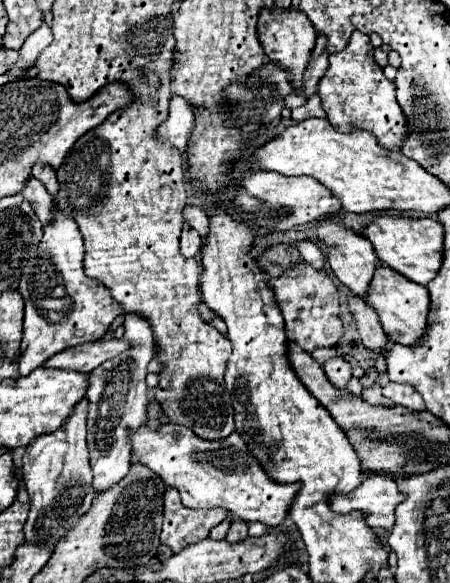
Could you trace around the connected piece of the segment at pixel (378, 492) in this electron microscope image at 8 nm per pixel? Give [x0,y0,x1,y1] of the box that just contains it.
[330,475,406,531]

